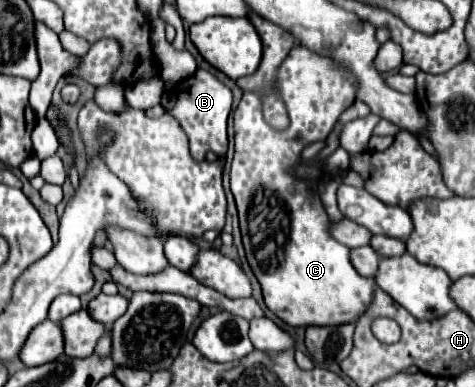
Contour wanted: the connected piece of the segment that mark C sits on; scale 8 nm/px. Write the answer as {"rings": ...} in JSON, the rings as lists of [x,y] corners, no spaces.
{"rings":[[[295,46],[279,68],[277,84],[289,108],[291,124],[287,130],[283,132],[275,130],[263,120],[261,98],[255,92],[243,94],[237,106],[239,112],[235,110],[233,116],[235,146],[231,164],[231,192],[235,196],[239,210],[247,262],[261,284],[265,306],[271,312],[275,312],[277,318],[281,318],[285,324],[297,328],[297,326],[341,326],[357,322],[369,310],[377,284],[371,278],[359,276],[357,270],[351,266],[349,248],[331,238],[329,216],[323,210],[315,184],[293,178],[291,174],[287,174],[287,170],[293,164],[301,162],[299,154],[307,144],[315,140],[325,140],[329,136],[339,116],[355,102],[359,82],[347,68],[335,64],[329,56]]]}

